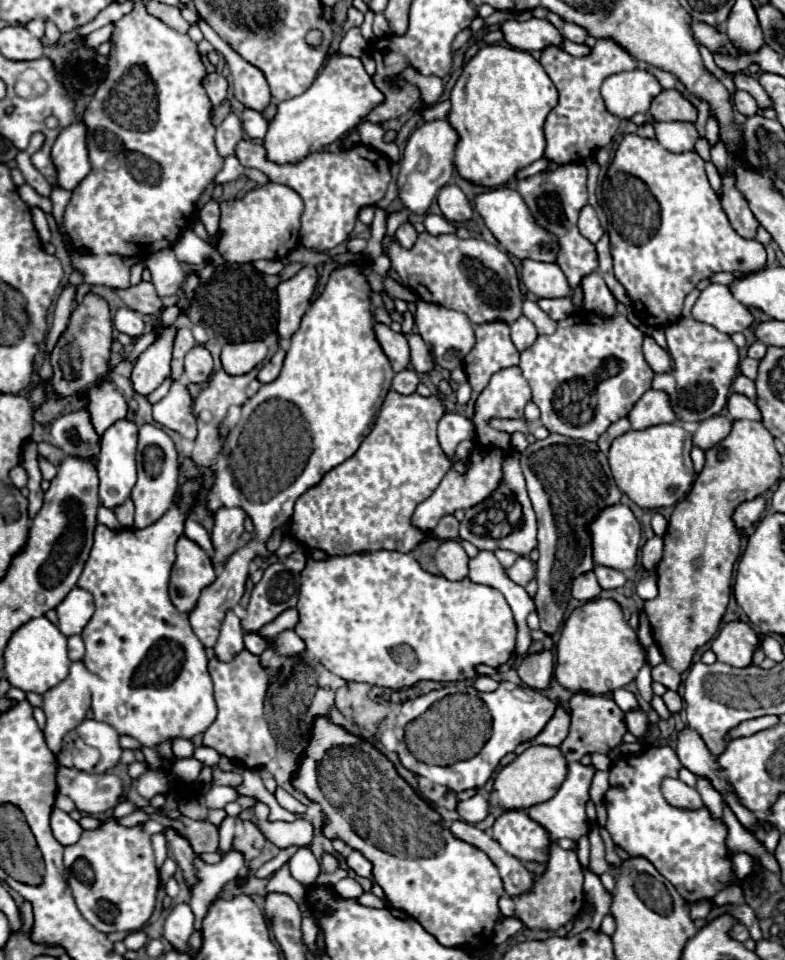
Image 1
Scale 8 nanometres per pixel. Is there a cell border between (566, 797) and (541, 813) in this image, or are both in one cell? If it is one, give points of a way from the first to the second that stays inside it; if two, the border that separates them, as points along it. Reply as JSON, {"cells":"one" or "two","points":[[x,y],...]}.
{"cells":"one","points":[[554,807]]}

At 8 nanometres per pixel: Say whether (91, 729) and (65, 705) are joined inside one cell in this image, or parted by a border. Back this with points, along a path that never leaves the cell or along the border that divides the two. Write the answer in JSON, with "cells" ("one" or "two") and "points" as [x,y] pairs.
{"cells":"two","points":[[59,755],[60,751],[62,750],[62,741],[64,740],[64,737],[70,731],[73,731],[84,719],[86,719]]}

